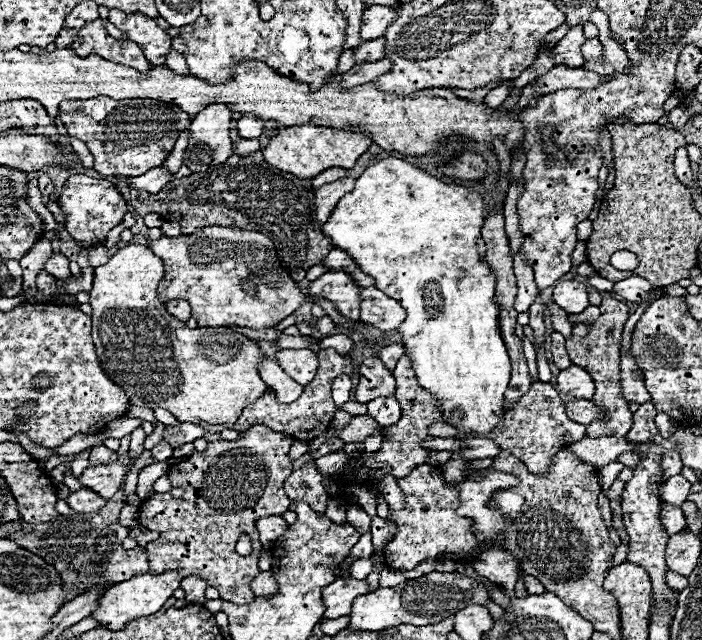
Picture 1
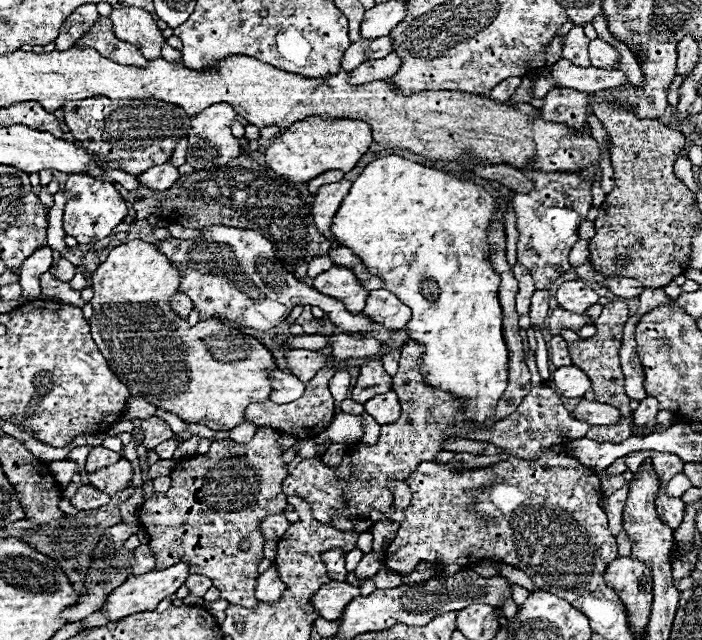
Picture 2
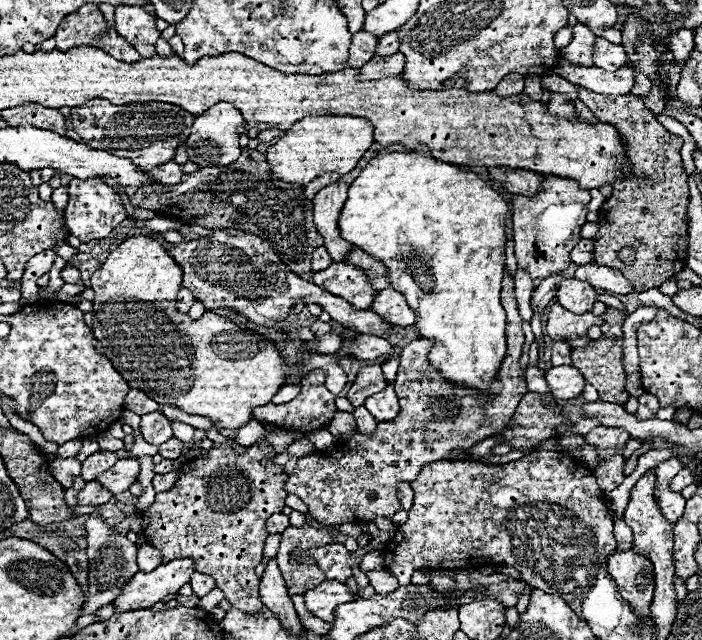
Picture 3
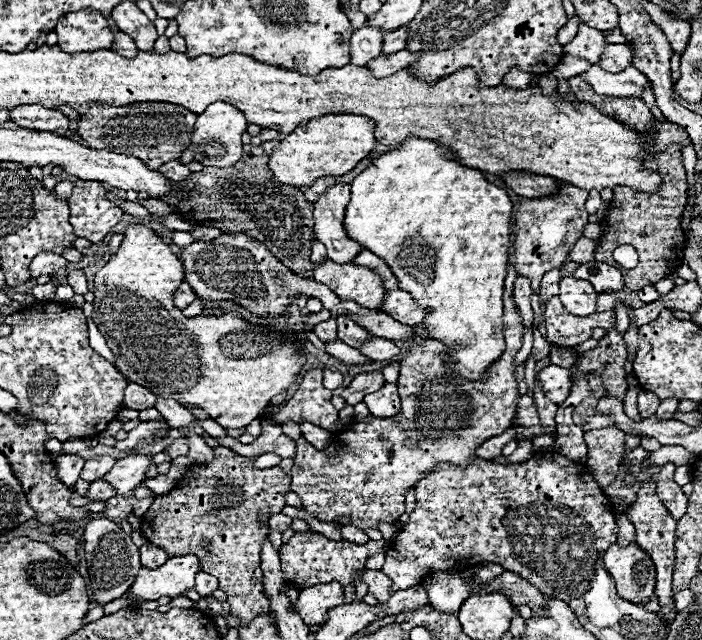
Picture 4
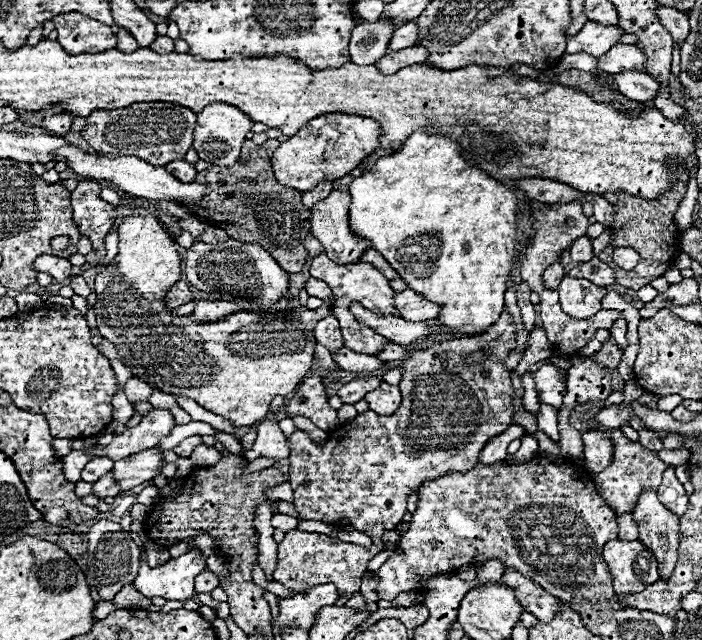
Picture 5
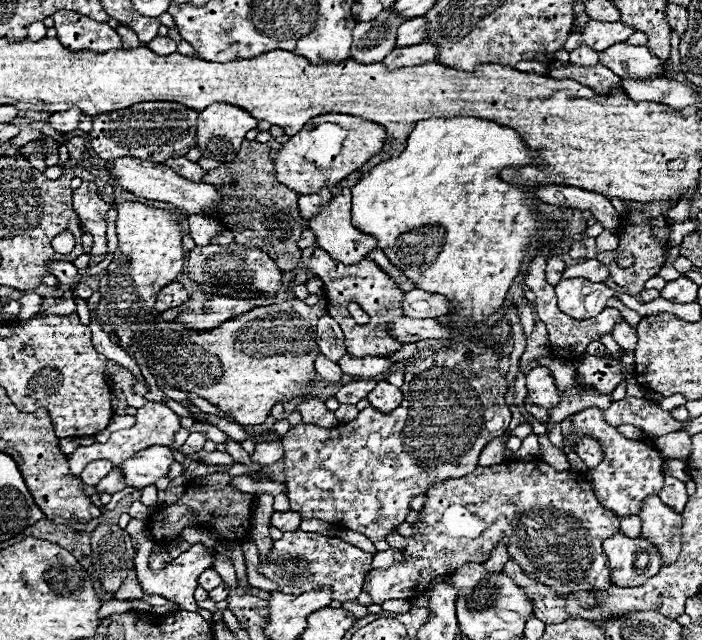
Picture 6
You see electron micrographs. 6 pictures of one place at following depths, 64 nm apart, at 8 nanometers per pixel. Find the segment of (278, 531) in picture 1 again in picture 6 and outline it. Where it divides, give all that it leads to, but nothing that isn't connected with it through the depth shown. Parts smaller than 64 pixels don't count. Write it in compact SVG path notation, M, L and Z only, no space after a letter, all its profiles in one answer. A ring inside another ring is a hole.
M288 510L288 512L274 512L272 514L272 526L276 526L278 530L282 532L292 532L292 530L298 530L302 518L300 514L296 514L294 510Z

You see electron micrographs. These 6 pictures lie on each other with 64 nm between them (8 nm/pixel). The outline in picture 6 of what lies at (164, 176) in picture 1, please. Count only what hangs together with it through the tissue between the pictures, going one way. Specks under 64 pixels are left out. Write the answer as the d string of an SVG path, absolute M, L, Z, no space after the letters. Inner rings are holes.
M182 156L182 158L168 158L168 160L164 160L164 164L170 166L176 174L180 174L182 178L188 178L188 180L202 180L204 174L206 174L206 170L202 170L198 166L198 162L190 162L186 156Z

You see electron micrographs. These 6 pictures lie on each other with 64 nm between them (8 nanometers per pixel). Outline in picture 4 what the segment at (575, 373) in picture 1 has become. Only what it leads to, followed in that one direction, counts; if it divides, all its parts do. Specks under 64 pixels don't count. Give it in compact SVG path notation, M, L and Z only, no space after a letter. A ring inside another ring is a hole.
M550 364L538 372L542 390L544 390L546 398L554 404L562 404L568 398L570 378L572 378L572 372L562 366L556 366L556 364Z

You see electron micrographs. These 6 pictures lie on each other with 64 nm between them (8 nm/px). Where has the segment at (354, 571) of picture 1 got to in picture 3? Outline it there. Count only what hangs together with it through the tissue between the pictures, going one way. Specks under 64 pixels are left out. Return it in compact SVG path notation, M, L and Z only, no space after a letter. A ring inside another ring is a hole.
M374 550L372 554L364 556L364 562L360 564L362 572L370 572L370 570L384 570L384 556L380 550Z

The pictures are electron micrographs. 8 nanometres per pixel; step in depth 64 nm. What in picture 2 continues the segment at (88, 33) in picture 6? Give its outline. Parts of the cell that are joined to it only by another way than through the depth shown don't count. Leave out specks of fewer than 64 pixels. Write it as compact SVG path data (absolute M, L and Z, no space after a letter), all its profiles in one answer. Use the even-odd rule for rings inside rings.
M84 4L84 6L80 6L78 10L74 10L74 12L66 18L66 22L64 22L62 28L60 28L58 38L54 40L54 42L56 42L56 48L58 48L58 50L68 50L68 48L72 48L72 46L96 24L98 18L100 18L100 14L98 14L98 10L96 10L96 4Z

